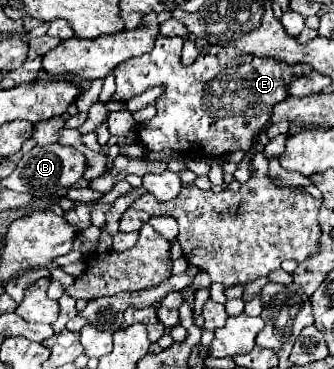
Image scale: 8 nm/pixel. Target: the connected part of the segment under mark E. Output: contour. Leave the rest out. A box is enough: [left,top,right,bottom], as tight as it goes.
[115,35,303,157]

